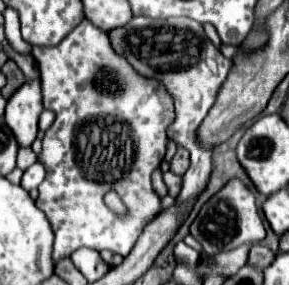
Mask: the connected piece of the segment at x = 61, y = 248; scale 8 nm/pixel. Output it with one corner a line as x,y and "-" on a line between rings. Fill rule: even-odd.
89,20
75,26
57,46
33,46
31,54
41,72
43,106
57,114
55,122
45,132
43,148
37,154
37,162
49,168
49,174
39,186
37,206
45,212
55,232
53,262
71,256
73,250
81,246
127,256
145,226
161,212
161,198
153,190
151,174
165,156
167,128
175,120
173,98
169,98
171,94
159,80
145,78
129,66
129,62
113,50
109,36
-
109,190
119,194
127,206
127,214
117,216
105,206
103,198

